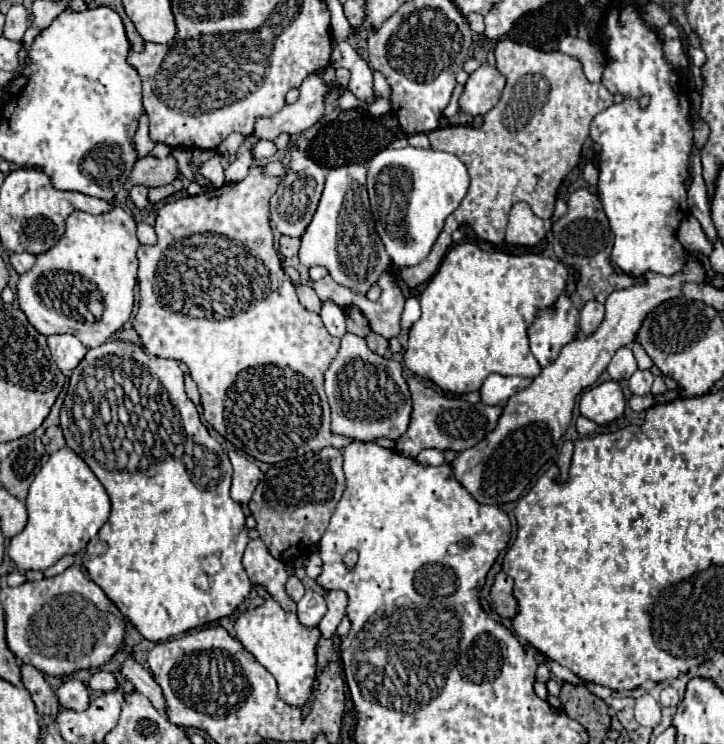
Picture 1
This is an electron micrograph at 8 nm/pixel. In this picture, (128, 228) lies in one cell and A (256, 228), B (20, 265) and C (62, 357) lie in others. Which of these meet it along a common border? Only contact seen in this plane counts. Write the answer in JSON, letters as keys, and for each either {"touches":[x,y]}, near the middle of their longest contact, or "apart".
{"A":{"touches":[137,264]},"B":{"touches":[30,266]},"C":{"touches":[72,335]}}

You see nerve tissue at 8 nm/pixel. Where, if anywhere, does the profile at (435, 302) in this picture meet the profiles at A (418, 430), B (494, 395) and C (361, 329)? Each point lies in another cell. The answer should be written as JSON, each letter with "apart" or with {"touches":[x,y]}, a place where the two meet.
{"A":{"touches":[451,394]},"B":{"touches":[504,375]},"C":"apart"}

